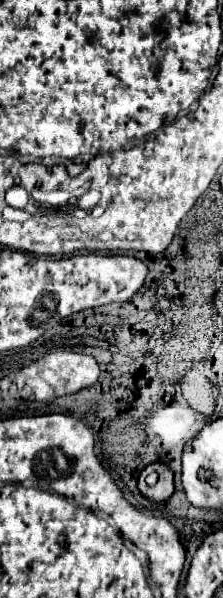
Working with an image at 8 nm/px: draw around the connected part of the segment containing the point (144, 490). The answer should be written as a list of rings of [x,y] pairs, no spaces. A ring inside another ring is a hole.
[[[150,464],[146,466],[142,472],[140,472],[140,478],[138,478],[138,490],[142,496],[146,496],[148,500],[152,502],[166,502],[172,494],[174,494],[174,480],[172,480],[172,470],[164,464]],[[150,472],[158,472],[158,484],[156,486],[146,486],[144,478],[150,474]]]

